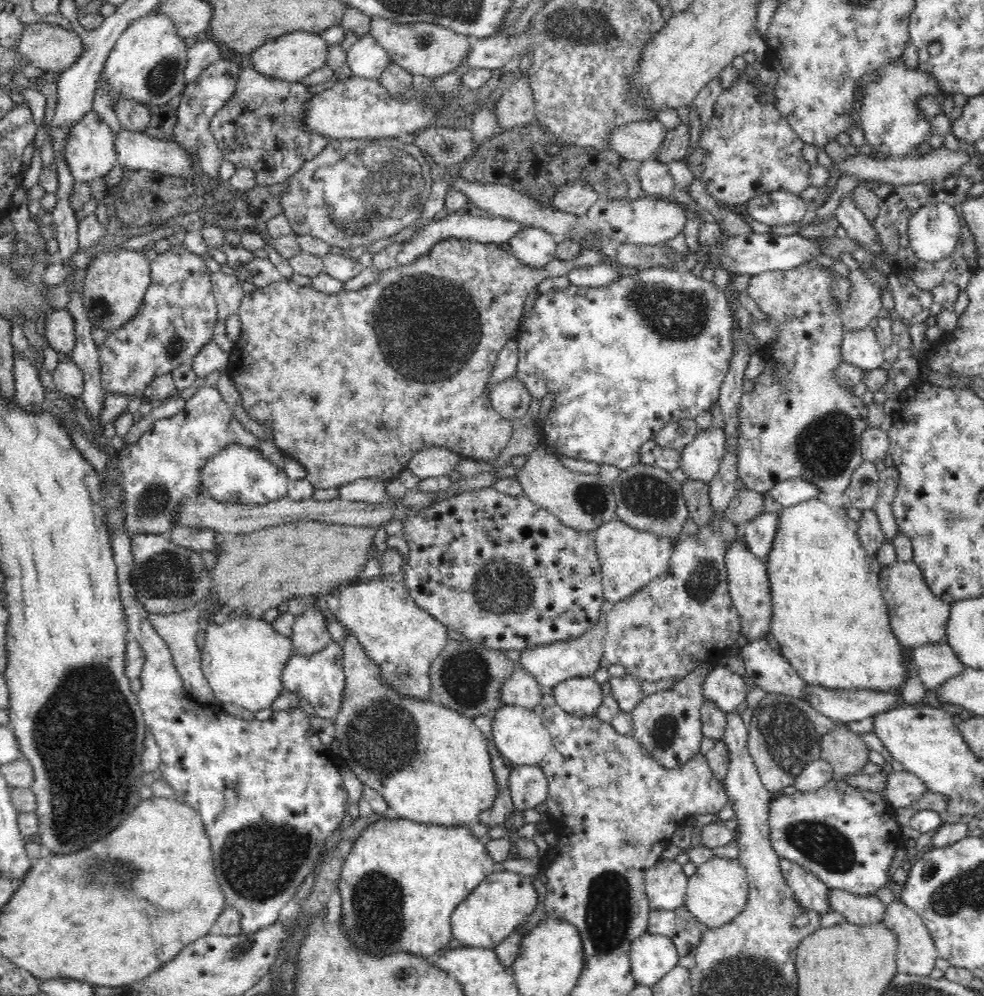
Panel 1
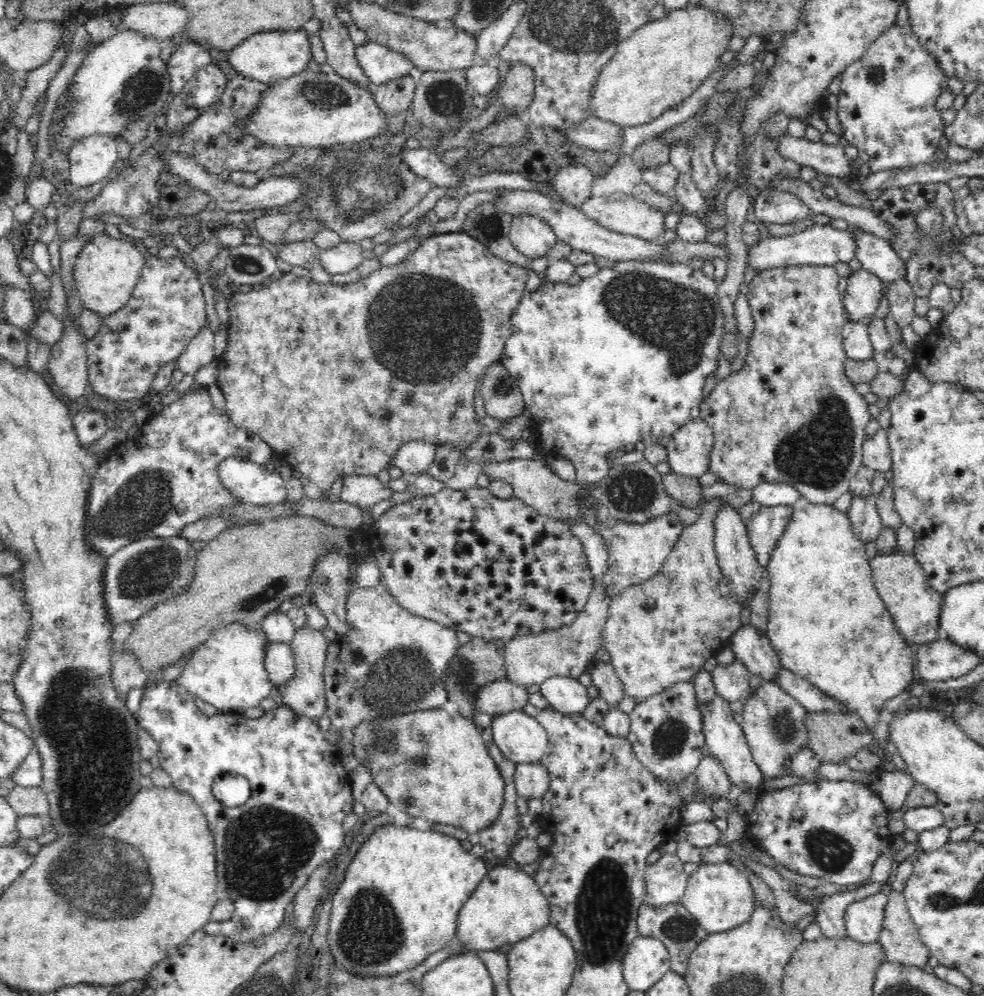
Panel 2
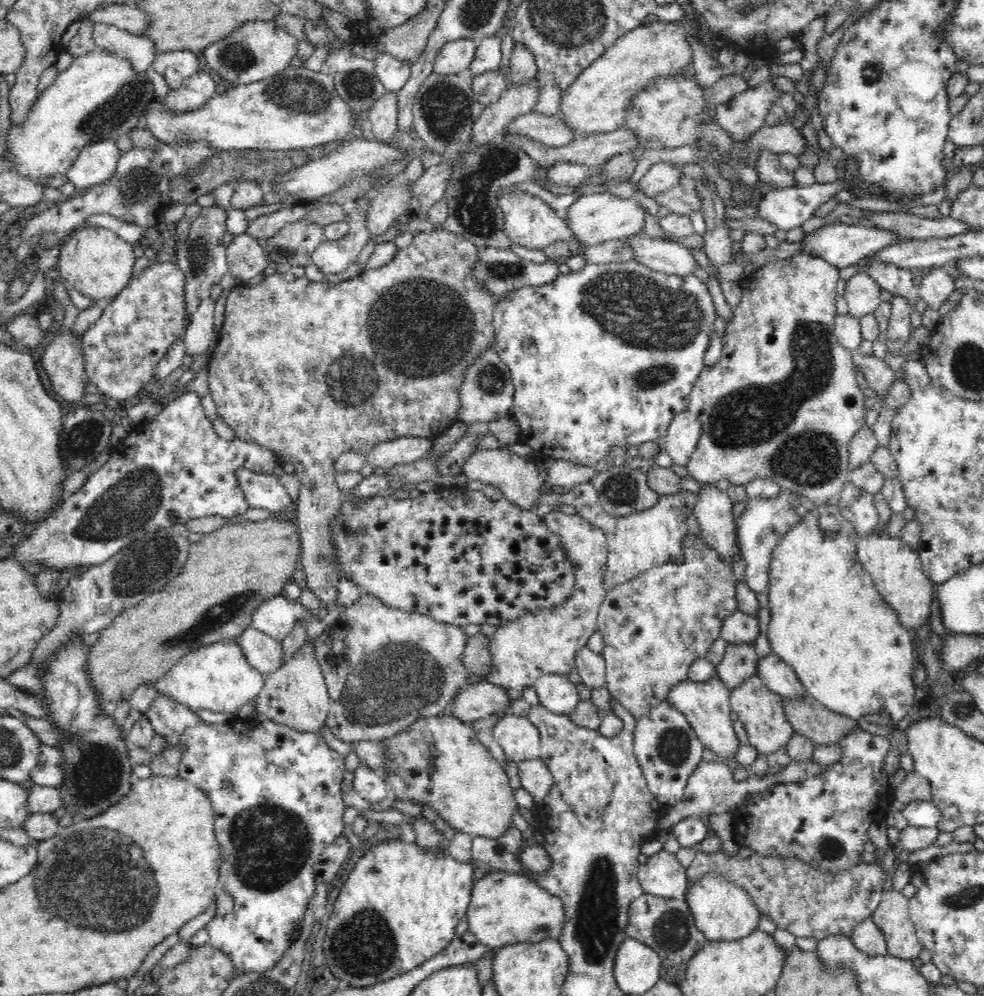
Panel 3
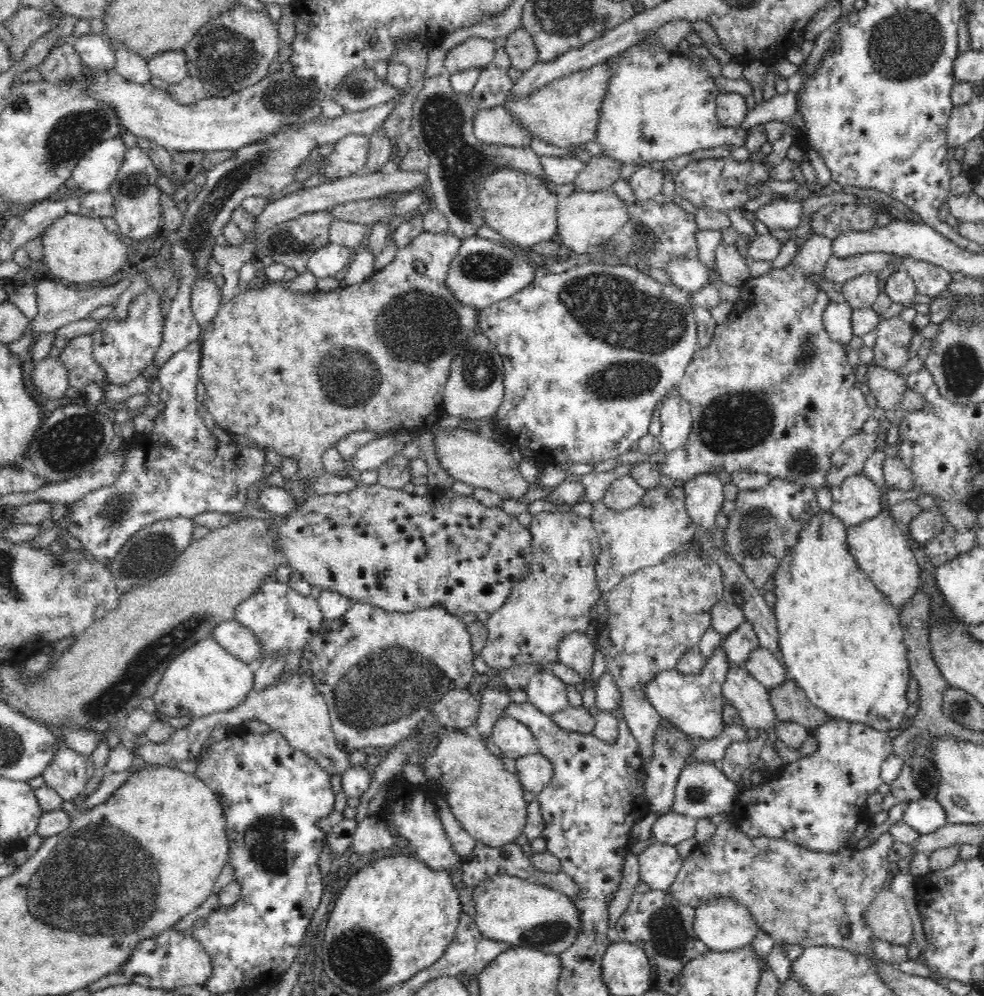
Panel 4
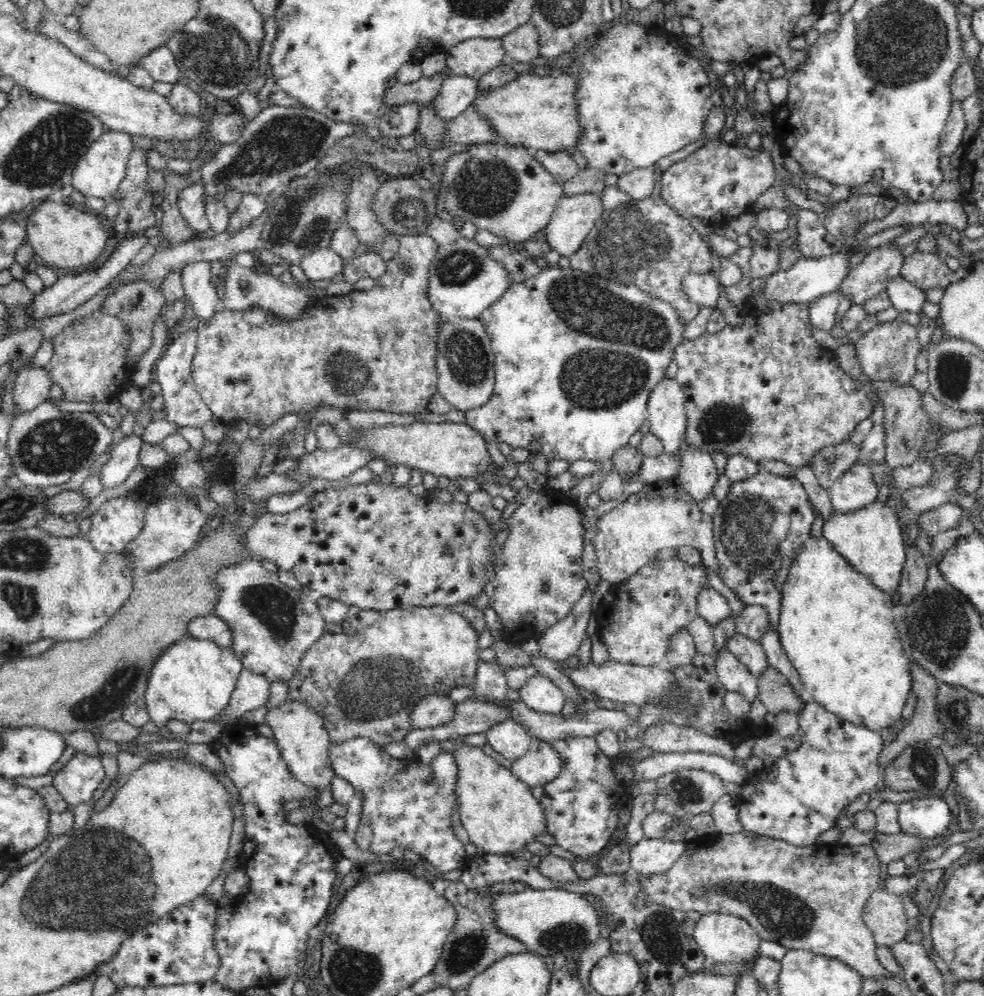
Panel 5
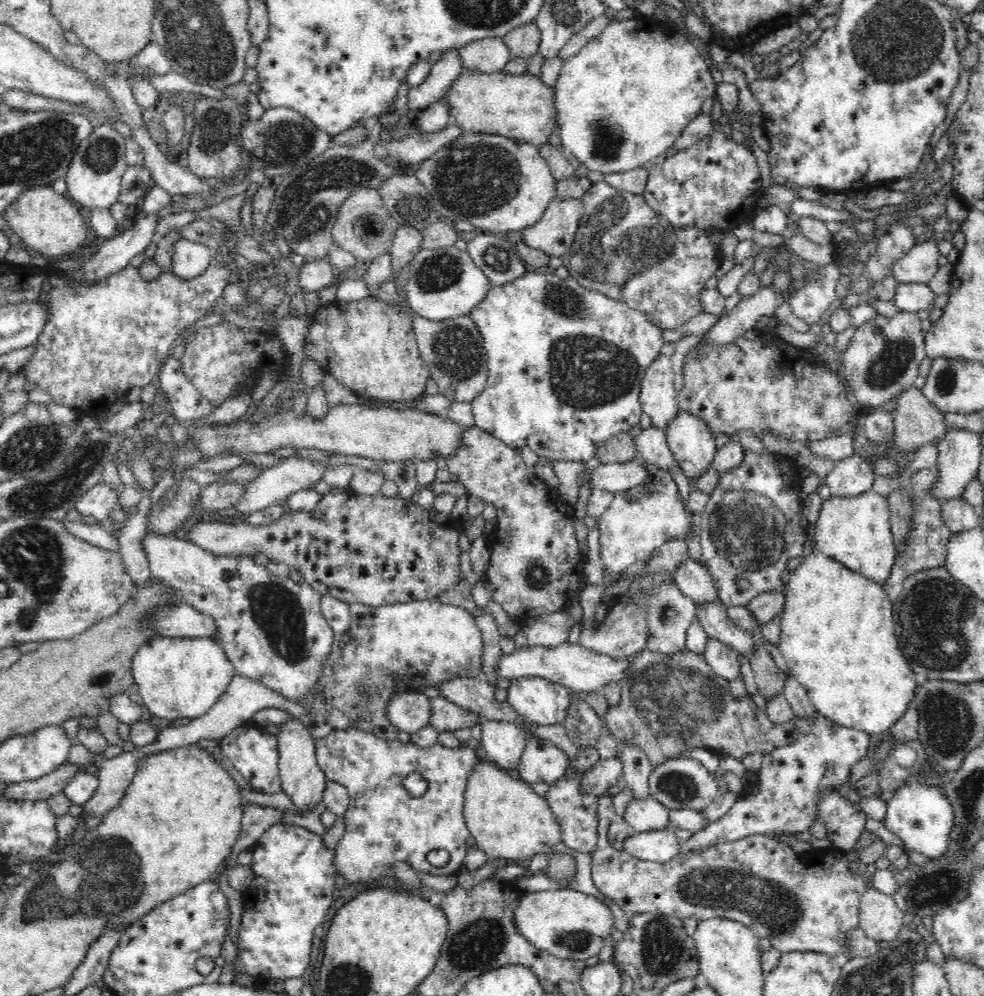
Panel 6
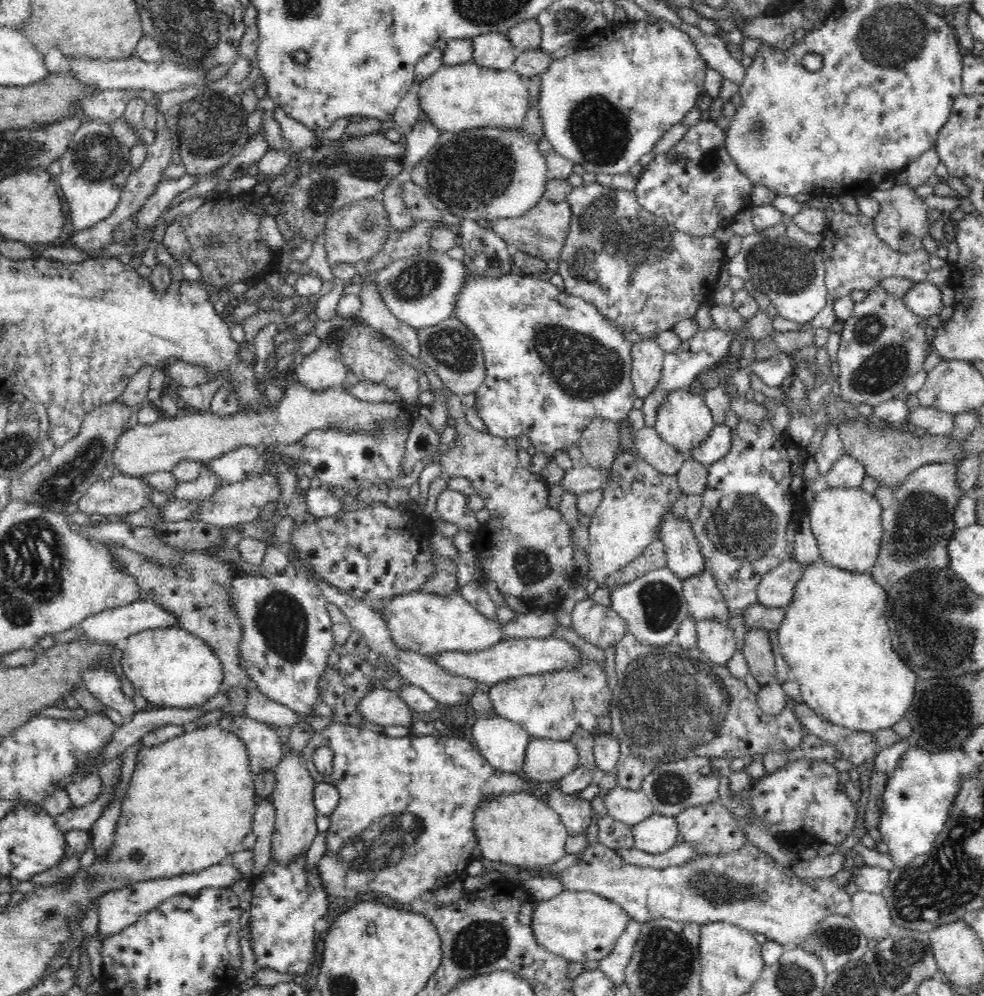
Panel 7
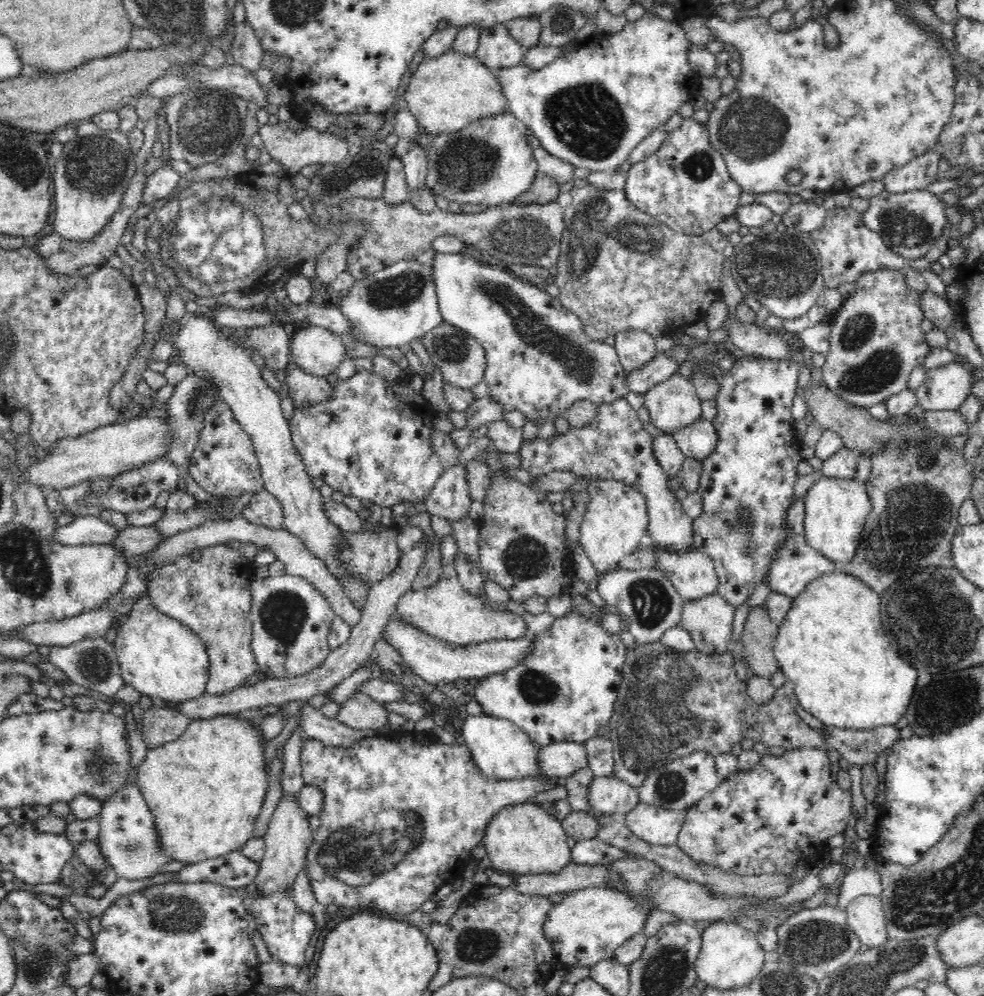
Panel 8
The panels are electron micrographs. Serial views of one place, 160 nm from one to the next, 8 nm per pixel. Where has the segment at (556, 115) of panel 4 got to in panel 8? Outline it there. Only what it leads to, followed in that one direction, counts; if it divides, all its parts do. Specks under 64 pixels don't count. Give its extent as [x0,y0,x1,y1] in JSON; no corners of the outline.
[403,48,509,138]

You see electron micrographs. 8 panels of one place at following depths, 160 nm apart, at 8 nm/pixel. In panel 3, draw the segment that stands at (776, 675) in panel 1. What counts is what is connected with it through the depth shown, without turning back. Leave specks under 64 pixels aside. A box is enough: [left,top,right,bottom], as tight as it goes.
[720,609,759,643]

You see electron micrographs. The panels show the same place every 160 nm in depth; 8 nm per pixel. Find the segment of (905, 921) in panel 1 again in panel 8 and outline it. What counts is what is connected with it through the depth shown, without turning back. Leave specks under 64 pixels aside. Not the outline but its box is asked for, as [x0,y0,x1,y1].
[846,894,887,949]

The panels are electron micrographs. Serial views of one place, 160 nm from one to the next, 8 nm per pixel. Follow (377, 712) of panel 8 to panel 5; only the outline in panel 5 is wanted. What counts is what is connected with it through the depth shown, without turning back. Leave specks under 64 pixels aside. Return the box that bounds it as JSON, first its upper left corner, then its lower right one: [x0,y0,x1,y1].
[408,695,454,735]

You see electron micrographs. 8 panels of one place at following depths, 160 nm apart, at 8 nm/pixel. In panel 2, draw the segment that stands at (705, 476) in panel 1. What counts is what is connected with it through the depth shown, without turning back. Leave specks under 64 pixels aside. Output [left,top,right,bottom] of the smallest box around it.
[666,416,712,477]

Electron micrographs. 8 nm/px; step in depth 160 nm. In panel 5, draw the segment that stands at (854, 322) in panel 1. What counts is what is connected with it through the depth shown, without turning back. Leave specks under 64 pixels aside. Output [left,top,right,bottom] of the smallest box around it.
[840,241,905,305]

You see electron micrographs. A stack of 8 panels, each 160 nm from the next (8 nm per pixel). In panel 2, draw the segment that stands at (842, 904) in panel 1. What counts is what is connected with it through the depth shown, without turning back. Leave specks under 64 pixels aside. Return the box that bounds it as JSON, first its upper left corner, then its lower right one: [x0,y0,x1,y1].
[845,891,888,944]

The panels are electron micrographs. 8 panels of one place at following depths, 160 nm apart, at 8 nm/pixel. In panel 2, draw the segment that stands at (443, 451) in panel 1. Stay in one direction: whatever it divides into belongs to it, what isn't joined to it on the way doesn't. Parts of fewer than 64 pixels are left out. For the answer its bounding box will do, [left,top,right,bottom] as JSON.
[388,440,436,473]

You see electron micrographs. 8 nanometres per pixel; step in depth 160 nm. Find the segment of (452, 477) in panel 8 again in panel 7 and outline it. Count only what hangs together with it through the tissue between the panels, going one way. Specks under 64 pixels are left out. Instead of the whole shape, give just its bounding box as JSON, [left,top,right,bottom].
[436,486,482,532]

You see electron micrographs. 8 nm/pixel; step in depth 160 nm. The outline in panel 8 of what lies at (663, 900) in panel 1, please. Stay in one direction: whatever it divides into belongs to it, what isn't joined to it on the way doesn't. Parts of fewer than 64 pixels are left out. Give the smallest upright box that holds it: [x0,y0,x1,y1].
[623,800,687,846]

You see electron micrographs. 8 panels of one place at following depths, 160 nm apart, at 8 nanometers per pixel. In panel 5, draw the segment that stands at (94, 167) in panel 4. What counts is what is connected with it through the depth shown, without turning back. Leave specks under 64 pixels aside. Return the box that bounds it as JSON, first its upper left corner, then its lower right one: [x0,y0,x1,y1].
[71,130,135,200]

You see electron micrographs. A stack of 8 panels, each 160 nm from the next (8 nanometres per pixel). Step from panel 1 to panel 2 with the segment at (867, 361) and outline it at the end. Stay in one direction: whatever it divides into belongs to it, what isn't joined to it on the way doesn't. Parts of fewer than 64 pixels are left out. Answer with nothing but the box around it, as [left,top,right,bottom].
[842,320,873,361]

